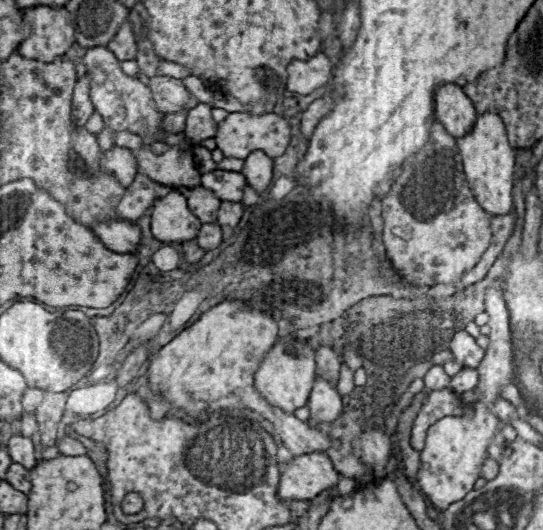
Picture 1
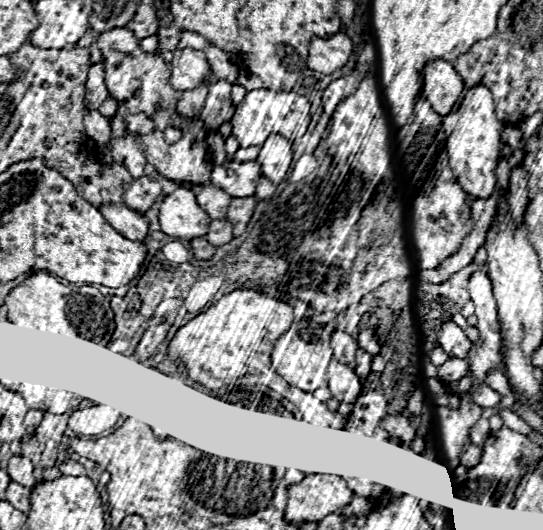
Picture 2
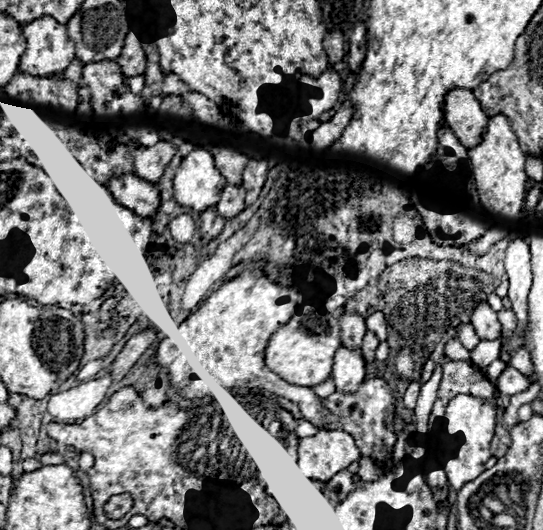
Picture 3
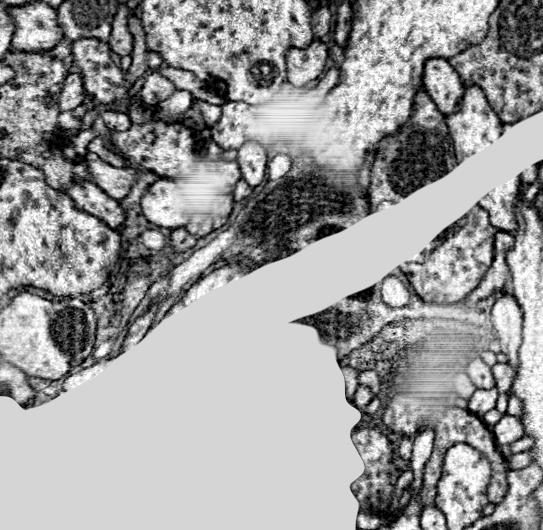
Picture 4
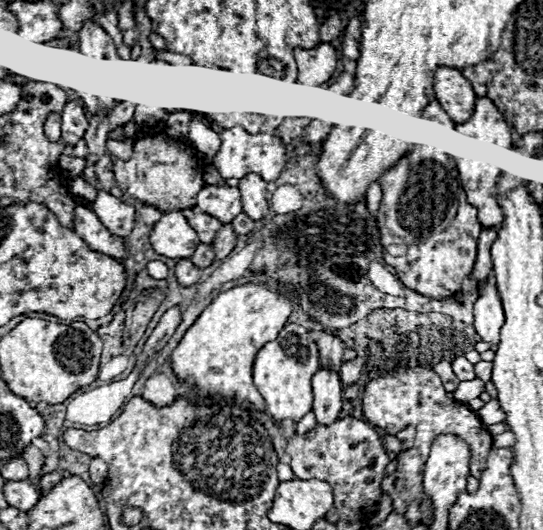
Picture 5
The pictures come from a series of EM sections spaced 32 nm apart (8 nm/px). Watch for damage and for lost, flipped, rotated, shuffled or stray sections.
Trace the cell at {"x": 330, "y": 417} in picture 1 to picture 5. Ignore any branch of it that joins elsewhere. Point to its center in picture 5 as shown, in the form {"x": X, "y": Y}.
{"x": 328, "y": 395}

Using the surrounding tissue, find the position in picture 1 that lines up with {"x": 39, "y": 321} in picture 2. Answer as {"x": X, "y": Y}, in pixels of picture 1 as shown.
{"x": 24, "y": 348}

